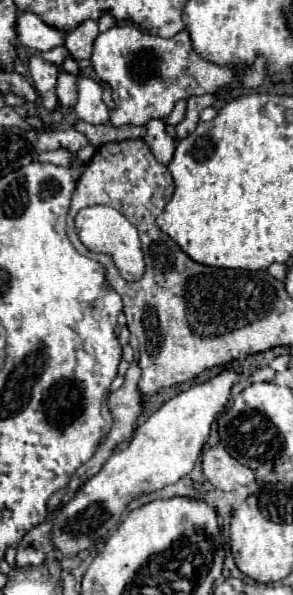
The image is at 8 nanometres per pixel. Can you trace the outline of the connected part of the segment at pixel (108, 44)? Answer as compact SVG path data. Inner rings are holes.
M112 26L108 32L96 38L90 62L98 78L110 84L114 102L118 96L118 106L110 112L110 124L114 126L142 126L152 118L168 118L174 104L182 98L186 100L190 96L218 94L222 90L234 90L242 86L242 68L238 64L216 66L198 56L186 30L172 38L160 38L134 26ZM180 76L194 76L196 88L178 86Z

